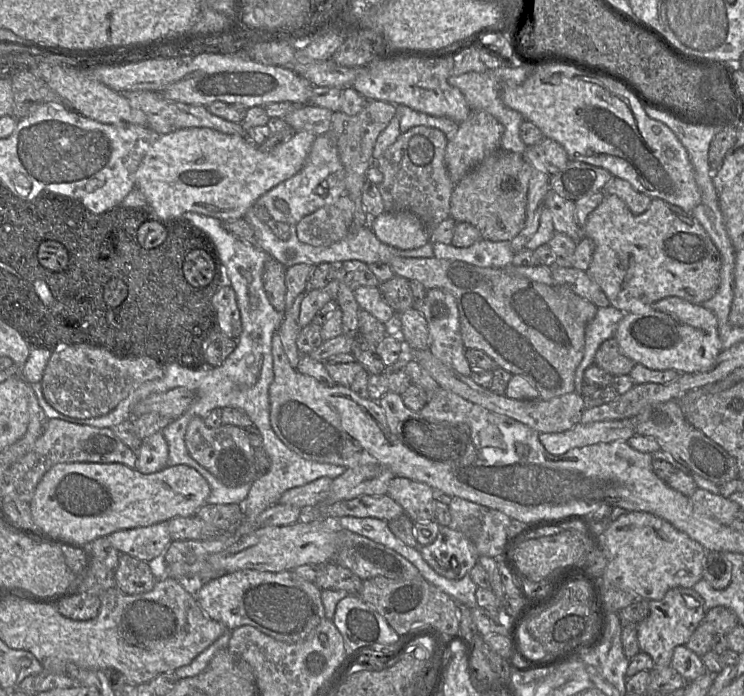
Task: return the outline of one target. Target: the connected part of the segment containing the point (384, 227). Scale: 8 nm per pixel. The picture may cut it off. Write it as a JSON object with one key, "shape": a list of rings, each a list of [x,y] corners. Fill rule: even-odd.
{"shape":[[[384,211],[370,218],[369,226],[382,243],[397,249],[410,250],[428,243],[428,229],[411,212]]]}

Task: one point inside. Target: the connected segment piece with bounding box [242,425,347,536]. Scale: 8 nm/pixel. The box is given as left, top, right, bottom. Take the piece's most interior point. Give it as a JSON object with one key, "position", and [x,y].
{"position":[288,470]}

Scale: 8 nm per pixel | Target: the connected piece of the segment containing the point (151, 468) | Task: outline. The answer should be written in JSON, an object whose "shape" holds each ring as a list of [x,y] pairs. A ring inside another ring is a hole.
{"shape":[[[161,432],[142,440],[137,452],[135,469],[142,474],[151,474],[167,467],[168,445]]]}

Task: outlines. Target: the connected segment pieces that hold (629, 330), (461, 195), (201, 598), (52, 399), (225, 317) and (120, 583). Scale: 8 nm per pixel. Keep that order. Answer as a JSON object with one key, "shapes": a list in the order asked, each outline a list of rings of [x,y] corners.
{"shapes":[[[[676,296],[663,298],[637,312],[625,313],[614,337],[624,355],[652,370],[695,373],[709,368],[722,351],[715,314],[701,304]]],[[[499,149],[455,184],[450,217],[477,228],[484,240],[511,241],[524,227],[529,180],[530,166],[522,154]]],[[[240,570],[193,587],[199,606],[214,621],[233,630],[250,625],[285,643],[305,639],[325,617],[321,589],[294,571]]],[[[87,345],[61,346],[52,351],[41,379],[47,403],[59,413],[77,419],[104,416],[142,383],[164,375],[164,365],[150,357],[121,358]]],[[[226,282],[212,298],[217,312],[218,330],[228,338],[237,339],[242,332],[241,315],[233,288]]],[[[120,554],[115,572],[116,587],[126,595],[149,592],[156,583],[149,563],[128,554]]]]}

